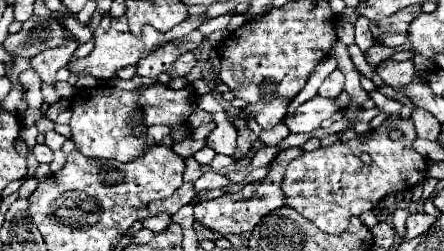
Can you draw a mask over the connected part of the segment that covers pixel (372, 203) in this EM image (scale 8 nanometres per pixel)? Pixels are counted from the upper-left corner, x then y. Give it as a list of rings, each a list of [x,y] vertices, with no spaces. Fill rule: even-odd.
[[[398,119],[394,123],[382,123],[380,127],[374,129],[374,135],[368,137],[366,141],[360,141],[358,137],[350,139],[350,141],[336,141],[330,147],[320,147],[316,151],[304,153],[302,157],[294,159],[288,163],[284,181],[282,181],[282,191],[288,197],[288,205],[294,207],[300,215],[308,217],[312,223],[316,223],[316,227],[324,233],[342,233],[348,227],[348,221],[352,215],[360,215],[364,211],[370,211],[376,207],[376,203],[380,199],[384,199],[388,193],[392,191],[406,191],[410,187],[414,187],[416,183],[426,179],[426,157],[422,157],[420,153],[416,153],[414,149],[410,149],[412,139],[416,139],[416,131],[410,119]],[[396,129],[402,133],[400,141],[392,141],[390,139],[390,131]],[[360,153],[368,153],[372,157],[370,163],[362,163],[360,161]]]

